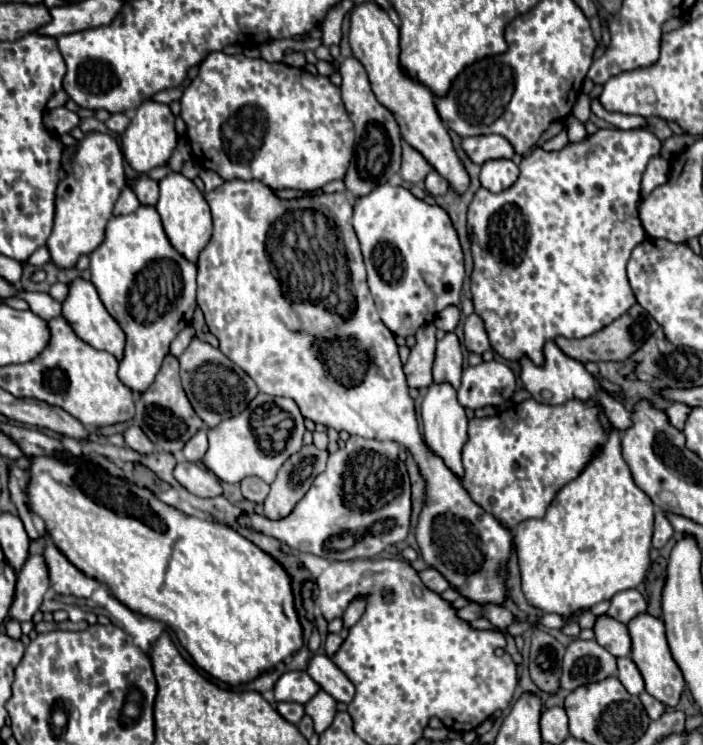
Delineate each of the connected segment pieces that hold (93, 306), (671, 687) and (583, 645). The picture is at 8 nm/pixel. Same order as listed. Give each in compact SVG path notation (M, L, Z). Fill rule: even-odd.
M78 277L78 279L74 279L70 283L68 297L62 303L62 317L68 321L68 325L74 329L74 333L82 341L90 343L96 349L112 353L116 359L122 359L122 353L124 353L124 331L112 319L112 315L106 311L104 303L98 297L98 289L92 285L92 281L86 281L86 279Z
M640 613L636 615L630 623L628 623L628 633L632 639L632 661L636 661L636 667L640 669L644 683L646 683L646 691L656 697L658 701L662 701L664 705L674 707L686 687L684 677L678 669L678 665L674 663L668 643L666 643L666 635L664 635L664 621L660 617L652 617L650 613Z
M574 639L566 647L560 687L566 691L572 691L580 685L602 681L614 673L616 673L616 657L612 657L596 641Z

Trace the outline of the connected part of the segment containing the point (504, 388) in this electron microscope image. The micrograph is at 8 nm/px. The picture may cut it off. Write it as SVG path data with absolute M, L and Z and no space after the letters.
M484 361L476 367L468 367L462 373L462 385L458 389L458 401L472 411L482 407L498 407L516 391L516 377L502 361Z

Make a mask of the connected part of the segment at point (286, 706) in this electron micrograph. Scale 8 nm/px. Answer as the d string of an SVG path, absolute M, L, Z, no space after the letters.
M278 703L276 709L278 709L278 713L280 713L286 721L290 721L290 723L298 723L298 721L306 715L302 703Z

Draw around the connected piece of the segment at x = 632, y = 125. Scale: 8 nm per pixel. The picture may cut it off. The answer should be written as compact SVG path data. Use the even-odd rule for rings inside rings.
M622 115L622 117L612 117L612 123L620 129L638 129L646 123L644 117L636 117L636 115Z

